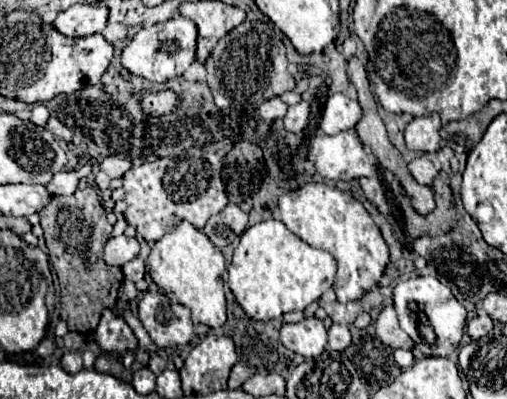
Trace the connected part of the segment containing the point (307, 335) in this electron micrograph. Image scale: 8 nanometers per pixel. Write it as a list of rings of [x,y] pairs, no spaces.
[[[304,318],[296,324],[284,324],[280,328],[280,342],[306,358],[316,358],[326,348],[326,328],[318,318]]]

